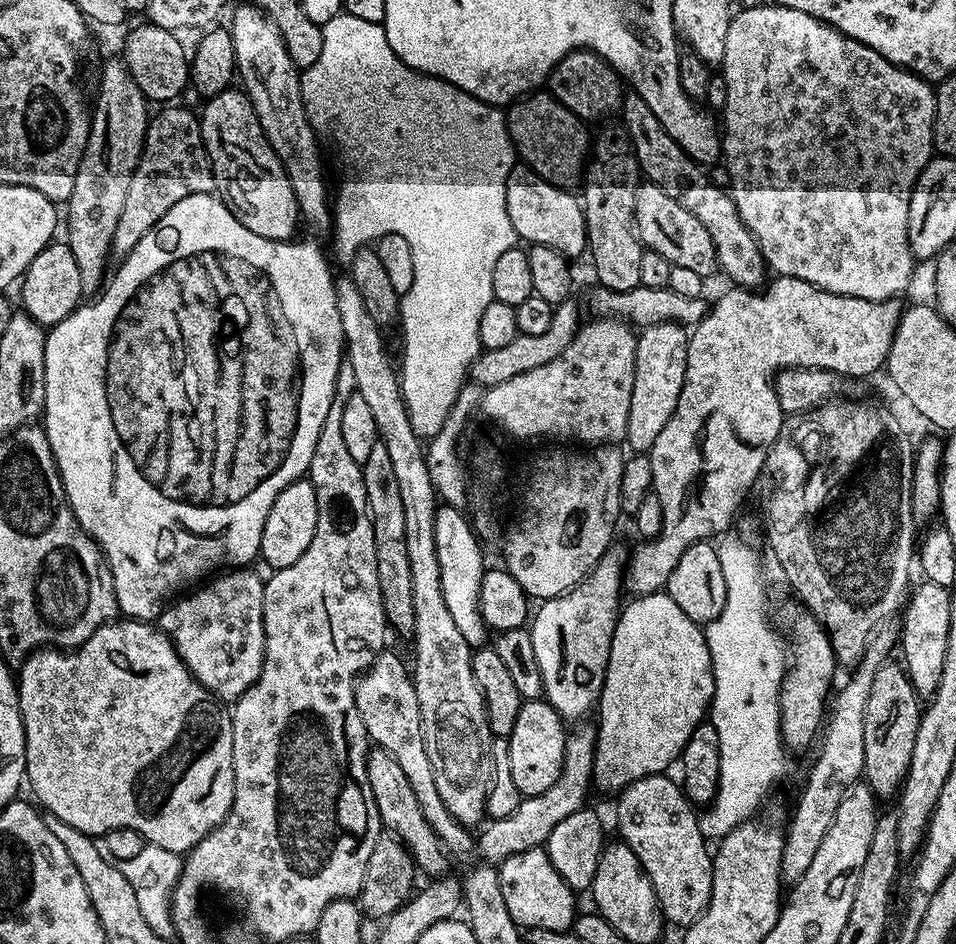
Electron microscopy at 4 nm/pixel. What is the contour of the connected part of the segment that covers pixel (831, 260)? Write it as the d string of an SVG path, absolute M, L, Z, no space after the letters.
M762 2L756 8L740 8L733 15L730 30L726 30L722 75L726 82L726 106L722 109L723 127L726 129L722 136L722 160L728 170L734 206L758 242L765 265L771 271L773 268L776 276L802 278L802 282L810 282L822 290L850 298L894 300L903 297L903 292L912 284L914 265L908 237L910 198L917 178L934 155L932 127L936 121L936 93L933 85L882 58L878 50L870 50L870 46L843 36L839 30L818 18L802 14L802 10L790 10L778 2Z

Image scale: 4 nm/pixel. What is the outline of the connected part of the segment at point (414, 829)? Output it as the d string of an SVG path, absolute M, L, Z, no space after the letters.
M373 747L366 758L366 776L370 778L370 791L374 794L374 806L378 806L381 825L402 841L404 849L411 854L412 861L423 875L425 872L428 878L443 877L449 871L449 857L430 822L426 822L426 814L422 814L422 806L418 806L418 797L414 795L402 766L398 766L398 762L391 754L386 754L386 750Z

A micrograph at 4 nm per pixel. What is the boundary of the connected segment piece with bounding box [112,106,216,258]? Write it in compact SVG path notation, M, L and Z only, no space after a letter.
M176 106L161 107L164 109L149 119L140 161L134 170L134 178L130 178L130 191L126 193L126 203L114 229L113 257L128 256L174 202L182 202L182 198L190 198L190 194L215 189L216 179L202 138L199 115L188 108L172 107Z

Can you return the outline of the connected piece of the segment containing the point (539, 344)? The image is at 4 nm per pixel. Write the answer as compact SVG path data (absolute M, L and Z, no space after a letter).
M569 298L563 300L561 304L555 305L550 318L550 326L543 334L517 334L514 342L509 342L507 346L501 346L499 350L483 349L480 355L472 362L470 369L470 380L476 384L481 384L481 389L487 390L494 386L502 386L502 382L510 382L510 378L518 378L518 374L526 374L526 370L534 370L538 366L546 366L546 362L550 362L554 358L558 358L562 354L562 350L566 350L566 346L570 346L570 342L576 337L576 329L581 327L580 312L582 316L582 308L575 304L575 299Z

